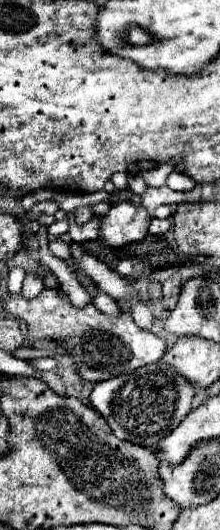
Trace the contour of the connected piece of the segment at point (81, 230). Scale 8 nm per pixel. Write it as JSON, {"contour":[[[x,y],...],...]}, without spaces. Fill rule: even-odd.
{"contour":[[[68,213],[67,216],[69,221],[68,234],[73,242],[83,243],[94,241],[94,239],[100,237],[100,221],[102,221],[100,215],[96,215],[96,217],[94,217],[92,221],[88,221],[86,225],[78,225],[72,213]]]}

